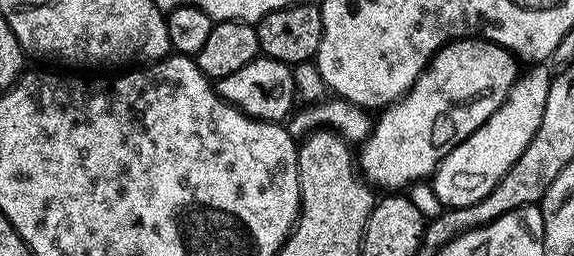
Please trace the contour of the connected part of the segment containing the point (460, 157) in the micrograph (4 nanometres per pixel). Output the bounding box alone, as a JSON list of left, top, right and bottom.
[431,64,553,207]

